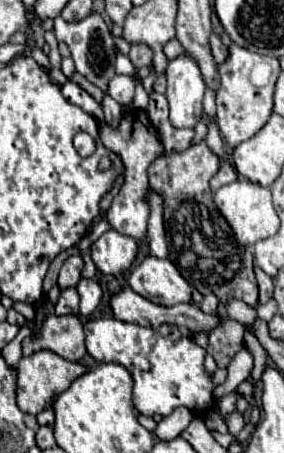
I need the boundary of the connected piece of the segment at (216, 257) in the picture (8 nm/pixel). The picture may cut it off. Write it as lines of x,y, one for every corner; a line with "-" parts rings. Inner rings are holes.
206,140
190,146
184,152
162,152
148,170
150,176
150,186
164,194
164,228
168,236
168,246
170,246
170,256
168,260
174,262
174,266
180,270
180,274
202,294
216,294
220,302
228,304
230,300
242,300
248,306
256,308
258,306
258,284
252,272
252,262
244,262
244,248
236,242
232,228
224,220
224,216
218,212
212,192
210,192
210,178
218,172
222,158
216,156

